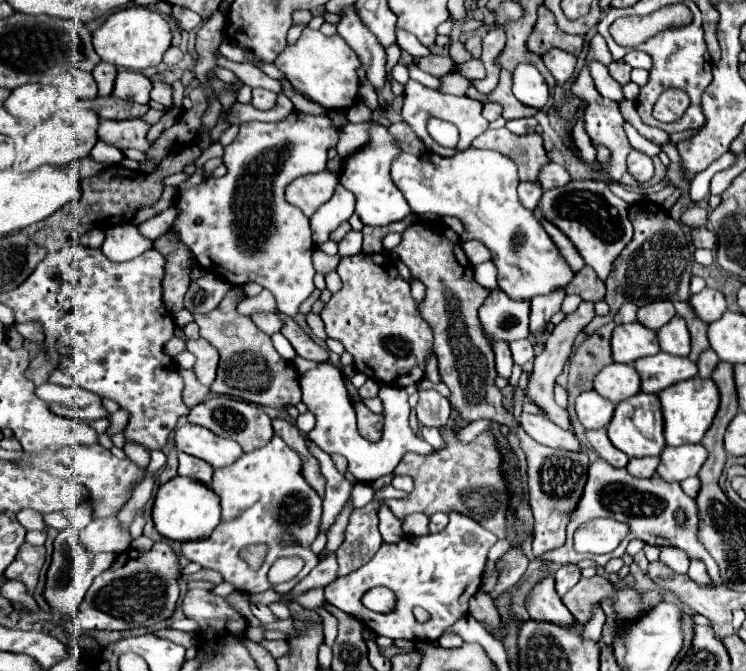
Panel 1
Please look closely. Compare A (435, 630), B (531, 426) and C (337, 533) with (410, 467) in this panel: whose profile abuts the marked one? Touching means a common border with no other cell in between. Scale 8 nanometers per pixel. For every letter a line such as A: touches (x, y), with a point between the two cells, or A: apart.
A: touches (494, 534)
B: apart
C: apart

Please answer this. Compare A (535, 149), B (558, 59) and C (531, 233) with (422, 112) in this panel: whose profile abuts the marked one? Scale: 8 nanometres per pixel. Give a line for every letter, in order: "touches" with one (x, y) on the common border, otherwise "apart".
A: touches (478, 135)
B: apart
C: touches (445, 156)

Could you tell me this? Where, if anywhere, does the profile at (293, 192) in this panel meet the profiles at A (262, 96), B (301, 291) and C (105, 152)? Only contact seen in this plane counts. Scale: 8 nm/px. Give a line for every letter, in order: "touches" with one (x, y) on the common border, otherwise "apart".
A: apart
B: touches (290, 183)
C: apart

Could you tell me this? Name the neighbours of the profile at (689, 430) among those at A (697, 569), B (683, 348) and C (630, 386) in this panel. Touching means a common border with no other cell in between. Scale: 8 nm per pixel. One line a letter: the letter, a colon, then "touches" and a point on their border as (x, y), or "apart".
A: apart
B: apart
C: apart

